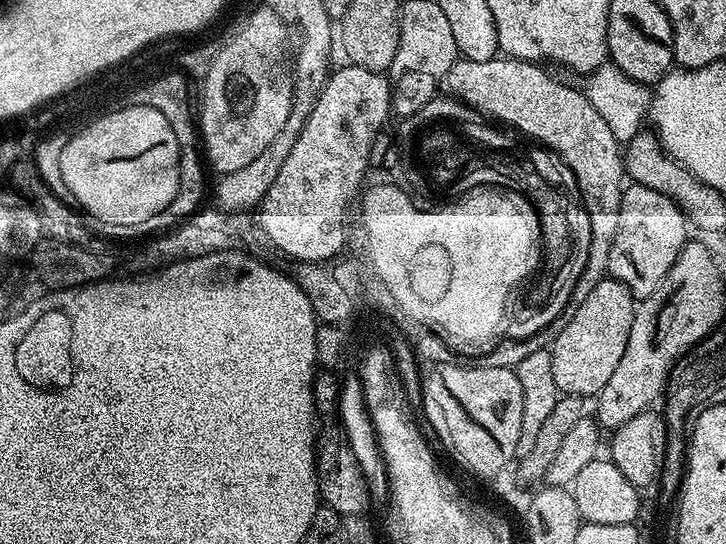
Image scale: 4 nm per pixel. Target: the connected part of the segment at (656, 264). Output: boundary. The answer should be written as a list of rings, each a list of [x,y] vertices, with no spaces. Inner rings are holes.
[[[643,182],[629,183],[618,214],[618,234],[610,248],[608,276],[625,284],[637,298],[654,294],[666,274],[670,274],[670,266],[674,266],[684,245],[689,243],[688,228],[689,221],[676,201],[658,190],[648,189]]]

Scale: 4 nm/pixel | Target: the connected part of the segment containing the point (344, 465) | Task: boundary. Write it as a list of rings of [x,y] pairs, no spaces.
[[[328,370],[317,371],[312,381],[312,396],[316,399],[316,415],[318,417],[318,431],[314,441],[314,455],[316,457],[316,487],[323,507],[334,510],[341,518],[348,515],[367,513],[370,508],[369,491],[366,478],[359,469],[358,460],[347,441],[346,430],[340,421],[341,385],[338,380],[328,373]]]

